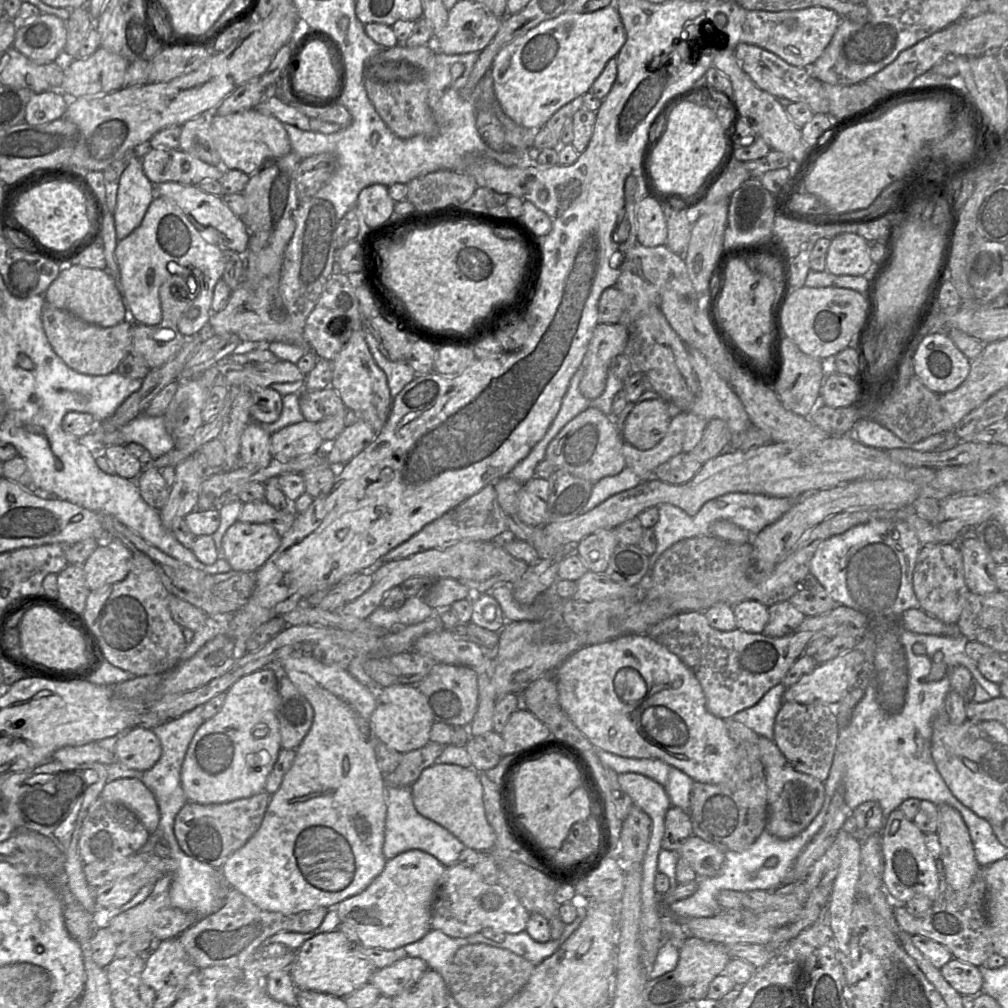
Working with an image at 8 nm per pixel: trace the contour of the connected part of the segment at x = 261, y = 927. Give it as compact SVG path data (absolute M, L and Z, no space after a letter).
M229 887L225 904L215 913L199 919L194 925L178 936L192 964L198 969L224 966L242 969L253 957L261 943L280 931L309 933L320 926L328 912L326 907L318 907L295 914L283 914L260 909L248 897Z

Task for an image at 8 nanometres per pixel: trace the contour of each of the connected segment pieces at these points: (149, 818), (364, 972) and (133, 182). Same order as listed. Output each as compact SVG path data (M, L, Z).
M122 778L107 782L100 797L130 809L150 835L158 831L160 812L152 792L140 779Z
M340 930L323 932L305 941L296 953L290 976L298 990L315 991L344 998L369 983L377 970L373 963L354 949Z
M132 158L121 174L114 211L117 242L142 222L155 197L155 186L146 177L141 158Z

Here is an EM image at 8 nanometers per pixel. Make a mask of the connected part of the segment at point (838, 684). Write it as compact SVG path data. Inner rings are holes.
M854 648L818 666L802 676L795 684L786 688L783 701L800 704L822 703L836 706L854 685L863 670L865 657L861 650Z

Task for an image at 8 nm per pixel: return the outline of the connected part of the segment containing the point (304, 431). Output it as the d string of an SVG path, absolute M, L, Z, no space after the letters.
M307 421L291 424L271 435L272 455L291 459L322 451L326 443L318 433L317 423Z

